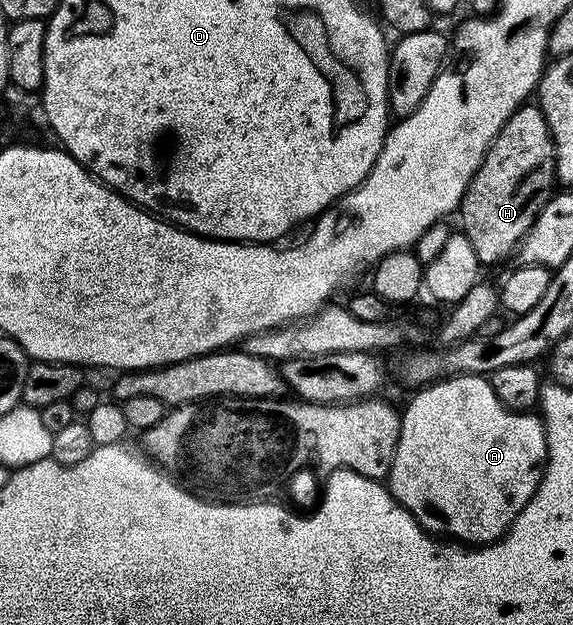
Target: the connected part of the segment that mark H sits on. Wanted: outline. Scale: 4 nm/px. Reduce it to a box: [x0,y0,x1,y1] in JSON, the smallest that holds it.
[458,104,556,267]

